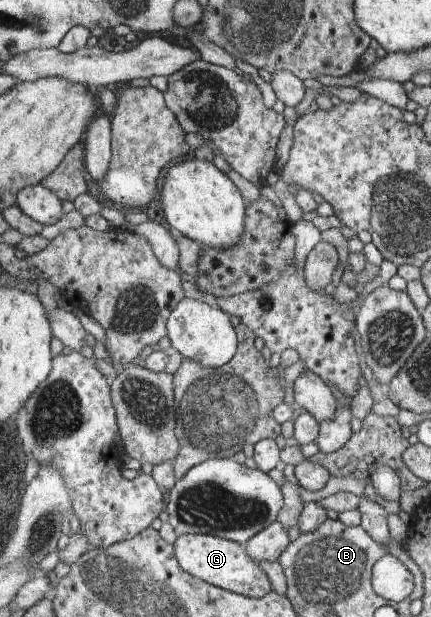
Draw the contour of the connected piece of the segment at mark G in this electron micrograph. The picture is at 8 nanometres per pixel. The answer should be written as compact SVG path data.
M191 533L178 537L173 545L181 568L197 578L225 590L256 599L263 598L273 591L269 576L263 572L260 564L249 556L246 544L211 534Z

